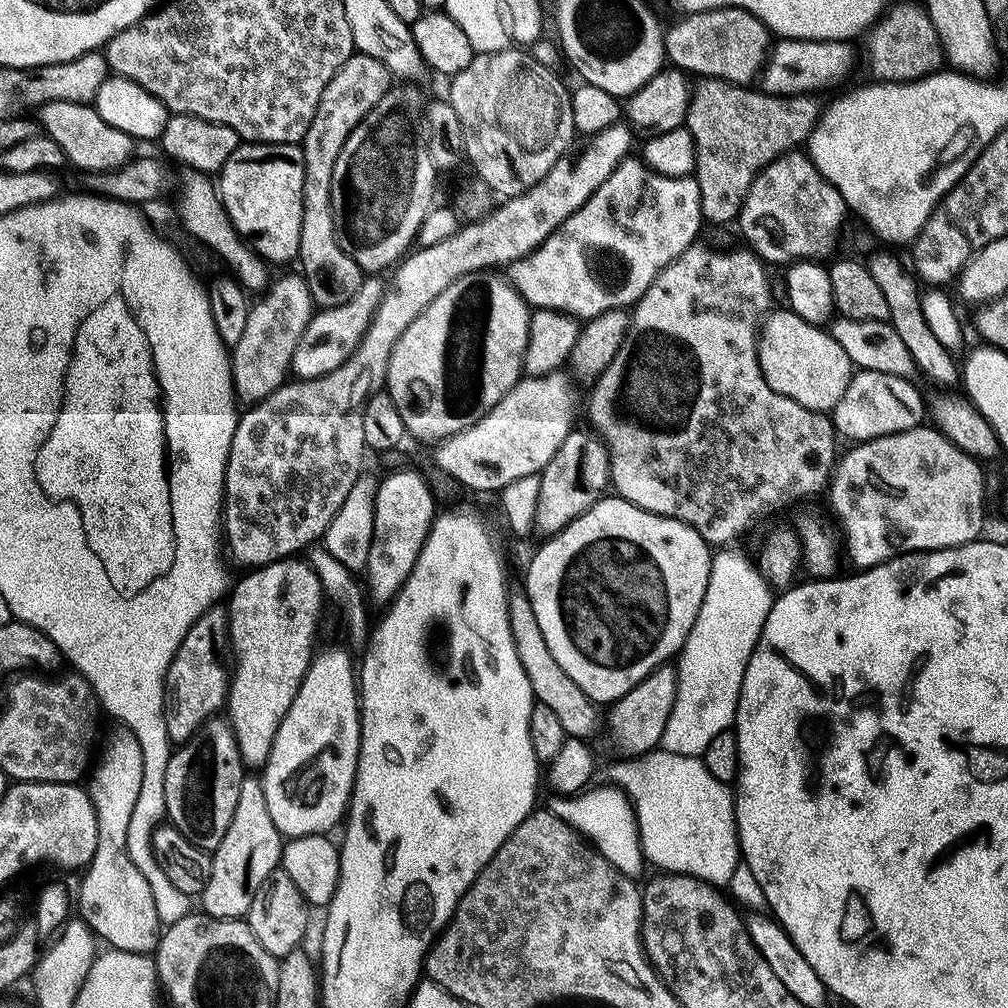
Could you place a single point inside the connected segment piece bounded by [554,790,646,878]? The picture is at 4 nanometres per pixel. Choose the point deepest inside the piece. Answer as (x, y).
(607, 820)

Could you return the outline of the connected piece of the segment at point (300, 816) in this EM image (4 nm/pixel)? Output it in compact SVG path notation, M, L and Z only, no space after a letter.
M347 647L328 648L325 652L317 651L312 658L312 665L304 676L302 686L290 702L290 710L286 710L286 718L282 718L282 726L278 726L278 734L274 738L274 746L270 750L270 758L262 769L264 793L266 794L266 810L270 810L270 818L274 818L274 826L278 826L281 837L293 838L304 835L318 835L331 833L336 823L345 819L348 805L352 798L352 783L356 781L356 763L360 753L360 701L358 699L358 672L354 667L353 657Z

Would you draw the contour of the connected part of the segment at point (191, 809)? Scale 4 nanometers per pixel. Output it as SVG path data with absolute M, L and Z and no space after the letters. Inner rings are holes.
M224 718L206 721L196 735L173 751L170 766L166 766L166 816L170 824L194 847L216 849L226 838L230 818L234 818L238 790L242 790L245 775L232 725Z

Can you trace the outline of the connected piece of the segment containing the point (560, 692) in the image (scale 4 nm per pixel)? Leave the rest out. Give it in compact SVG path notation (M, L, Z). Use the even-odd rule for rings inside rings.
M527 591L507 593L508 617L510 618L510 634L514 638L514 650L518 650L518 662L522 662L522 670L526 670L526 678L530 678L530 690L535 703L547 706L558 718L565 737L578 736L592 738L596 727L601 727L602 712L596 701L587 694L558 666L554 654L550 654L550 646L546 646L546 638L542 638L542 629L538 626L538 618L534 618L534 606L528 600Z

